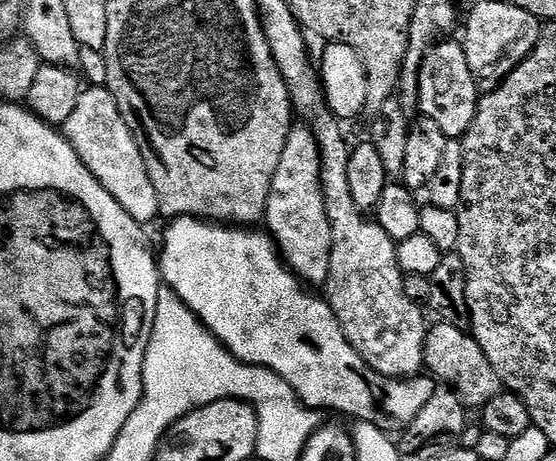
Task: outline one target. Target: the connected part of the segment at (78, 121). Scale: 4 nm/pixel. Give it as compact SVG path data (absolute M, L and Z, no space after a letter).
M107 87L85 88L78 99L78 107L74 107L70 119L66 119L62 126L62 132L90 175L94 175L102 188L114 195L114 199L141 227L160 217L158 195L154 195L154 183L150 183L150 171L146 171L142 151Z

